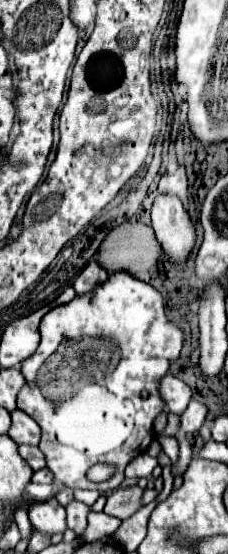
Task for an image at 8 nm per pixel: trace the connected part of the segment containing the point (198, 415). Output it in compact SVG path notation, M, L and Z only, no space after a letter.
M191 401L189 407L179 417L179 431L183 435L195 435L203 425L205 415L207 415L207 407L199 401Z

